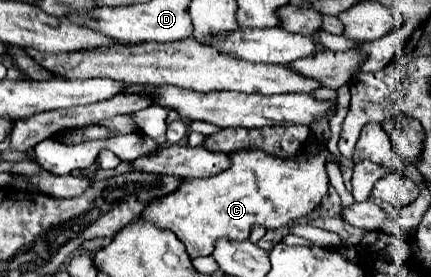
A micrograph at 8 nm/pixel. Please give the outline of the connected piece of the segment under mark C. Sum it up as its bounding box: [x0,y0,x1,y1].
[141,150,331,258]

